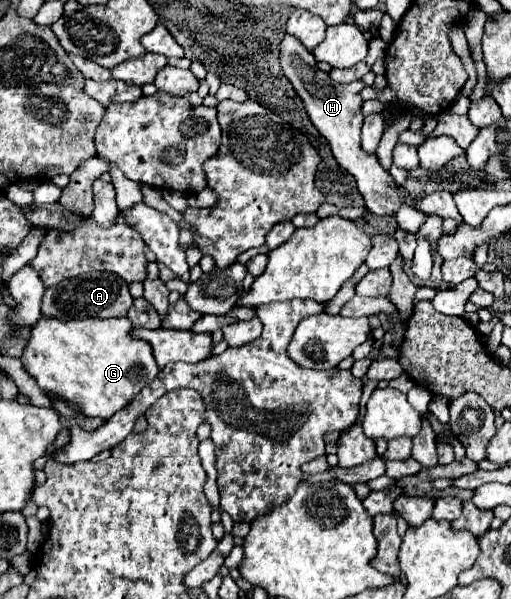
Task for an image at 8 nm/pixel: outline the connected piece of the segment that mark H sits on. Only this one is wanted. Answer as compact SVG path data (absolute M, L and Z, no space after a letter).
M285 35L283 45L281 45L281 67L283 67L283 73L287 75L287 79L297 89L299 97L303 99L311 123L329 141L333 157L337 159L337 163L343 169L347 169L347 173L351 173L355 177L357 189L365 201L367 211L371 211L373 215L395 215L397 209L405 203L405 205L409 205L421 213L439 215L443 219L455 219L457 225L461 225L463 219L457 213L457 207L453 205L453 195L449 191L437 191L437 193L425 195L415 203L415 199L409 195L409 191L405 191L405 187L397 185L397 181L391 177L391 173L387 169L383 169L377 155L369 155L361 149L361 125L363 125L361 91L365 87L363 81L353 81L349 85L341 85L341 83L331 81L329 73L317 69L315 57L309 51L305 51L303 45L299 45L299 41L291 35Z

